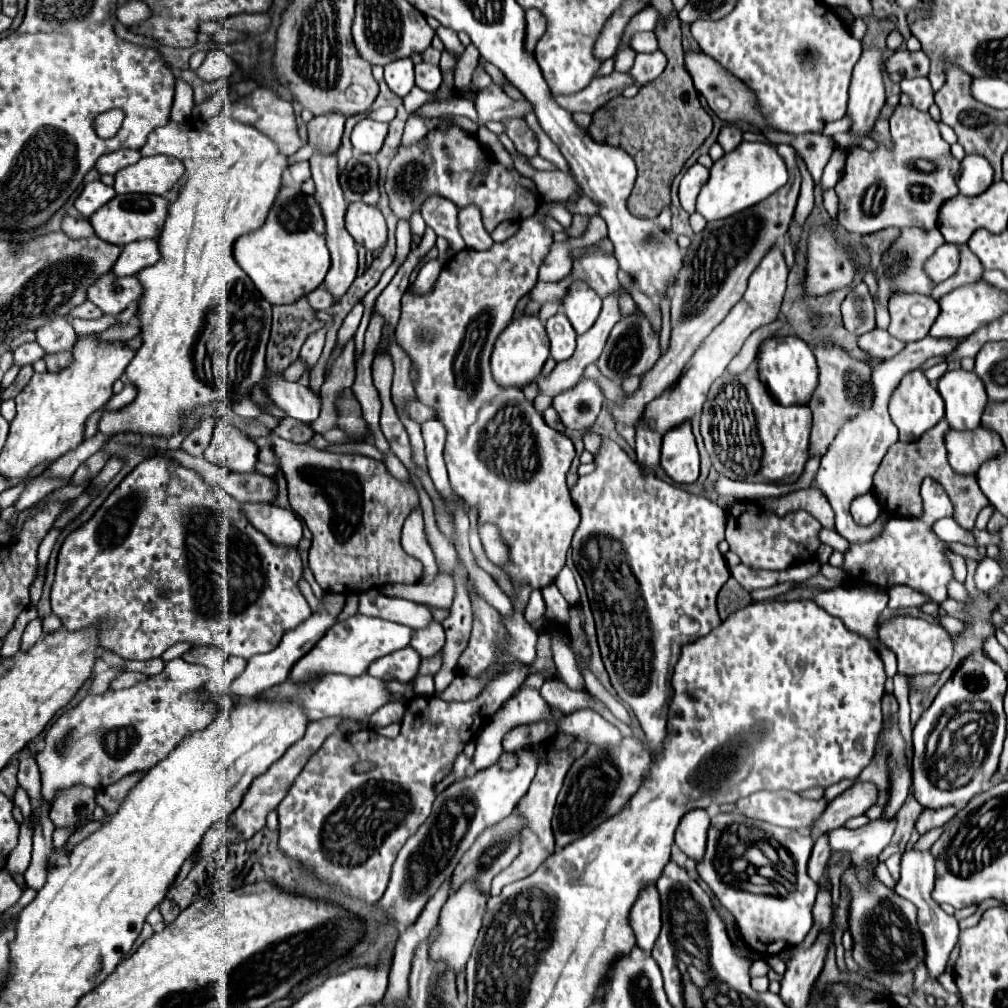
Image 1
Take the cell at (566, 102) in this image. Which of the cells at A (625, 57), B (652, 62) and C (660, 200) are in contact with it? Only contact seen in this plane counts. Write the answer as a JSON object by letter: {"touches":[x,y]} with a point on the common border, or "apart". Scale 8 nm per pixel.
{"A":{"touches":[621,71]},"B":{"touches":[632,77]},"C":{"touches":[607,102]}}

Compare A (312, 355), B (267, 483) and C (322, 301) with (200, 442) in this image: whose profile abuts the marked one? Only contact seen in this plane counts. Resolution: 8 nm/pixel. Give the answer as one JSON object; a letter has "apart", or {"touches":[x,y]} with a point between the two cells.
{"A":"apart","B":{"touches":[190,454]},"C":"apart"}

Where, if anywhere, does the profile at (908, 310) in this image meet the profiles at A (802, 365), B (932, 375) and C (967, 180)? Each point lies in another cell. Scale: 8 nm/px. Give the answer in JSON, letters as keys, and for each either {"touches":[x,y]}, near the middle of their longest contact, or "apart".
{"A":"apart","B":"apart","C":"apart"}

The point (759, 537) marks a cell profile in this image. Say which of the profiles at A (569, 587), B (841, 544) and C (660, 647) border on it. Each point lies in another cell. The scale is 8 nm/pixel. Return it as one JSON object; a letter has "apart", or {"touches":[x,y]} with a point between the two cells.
{"A":"apart","B":{"touches":[818,536]},"C":{"touches":[725,524]}}

